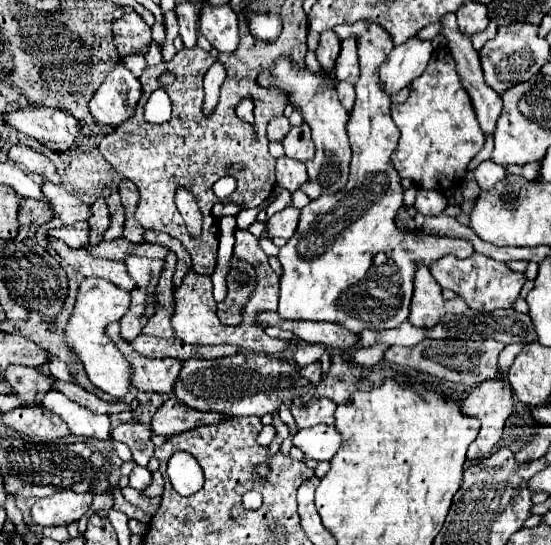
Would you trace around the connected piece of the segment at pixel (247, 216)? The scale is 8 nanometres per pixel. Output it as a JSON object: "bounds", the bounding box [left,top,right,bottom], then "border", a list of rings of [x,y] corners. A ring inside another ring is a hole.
{"bounds":[236,204,267,230],"border":[[[262,204],[258,206],[257,208],[253,209],[245,209],[241,211],[237,216],[236,216],[236,221],[237,221],[237,227],[239,229],[244,229],[247,230],[249,226],[256,220],[257,214],[265,209],[267,207],[266,204]]]}

